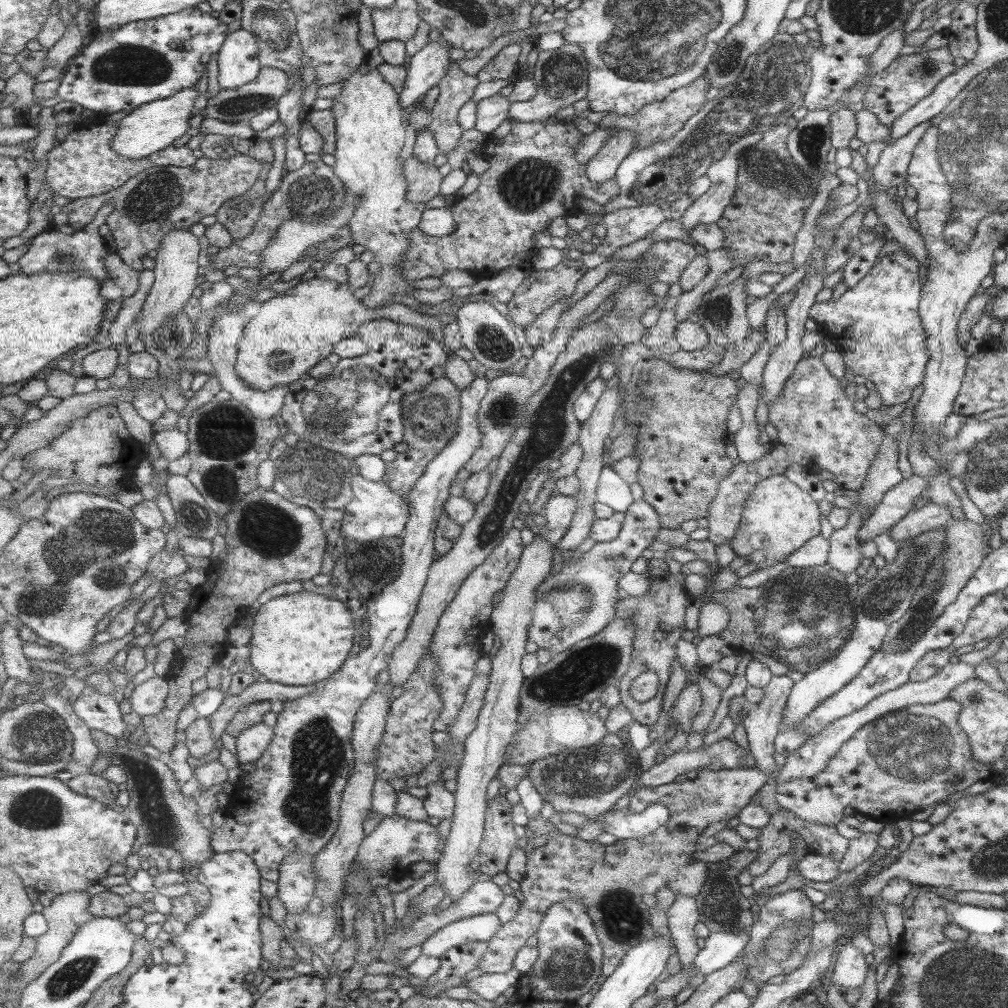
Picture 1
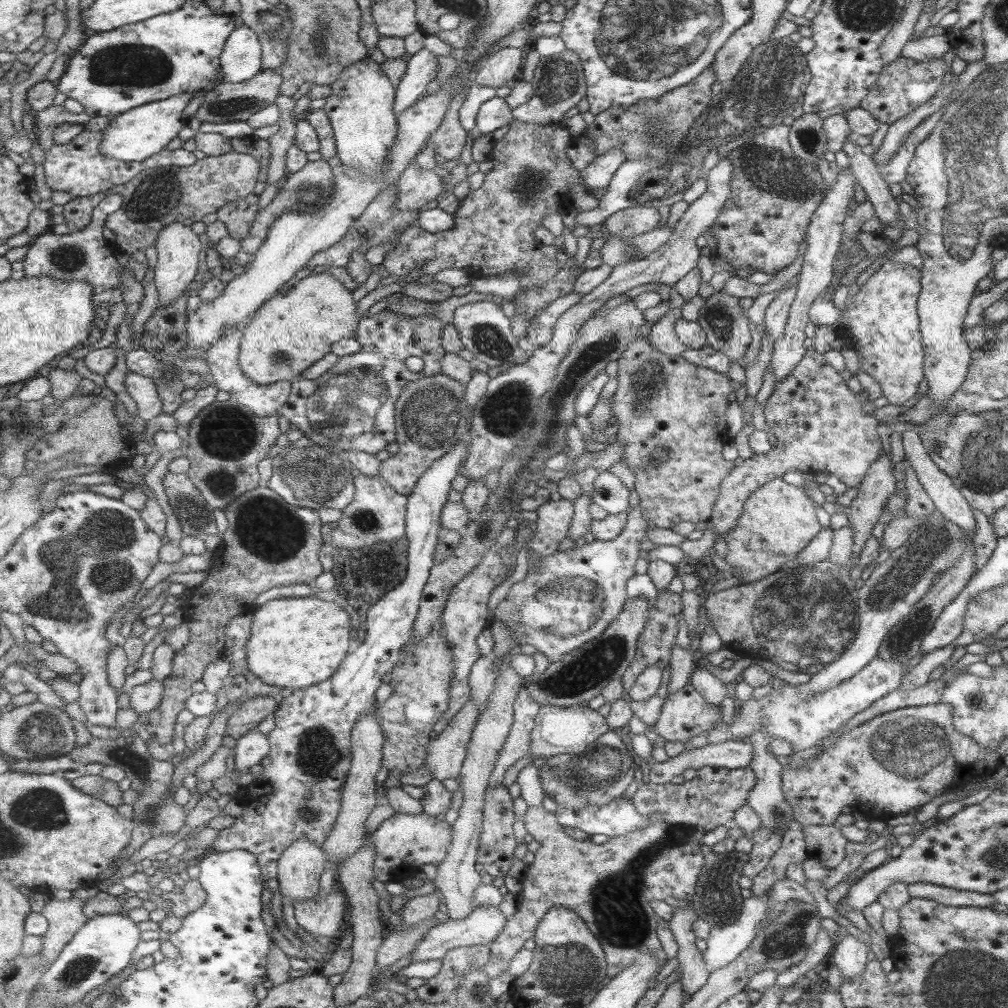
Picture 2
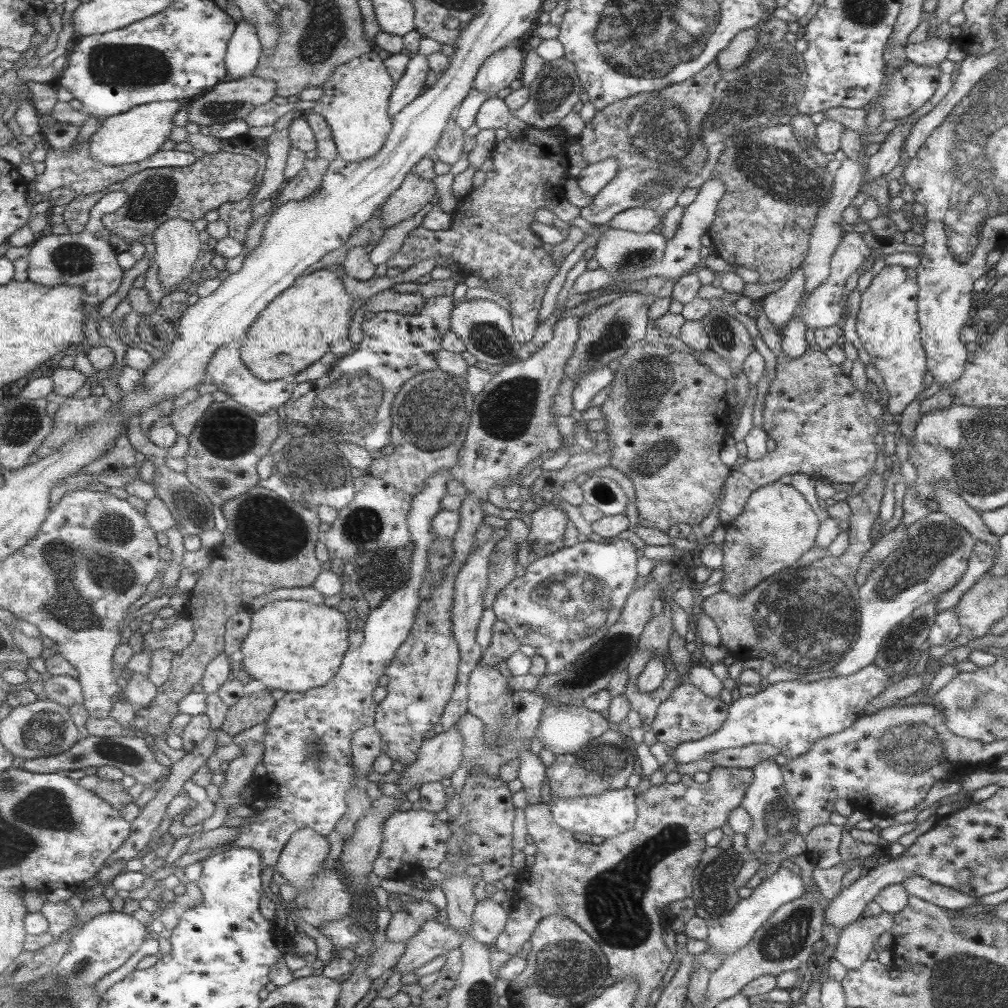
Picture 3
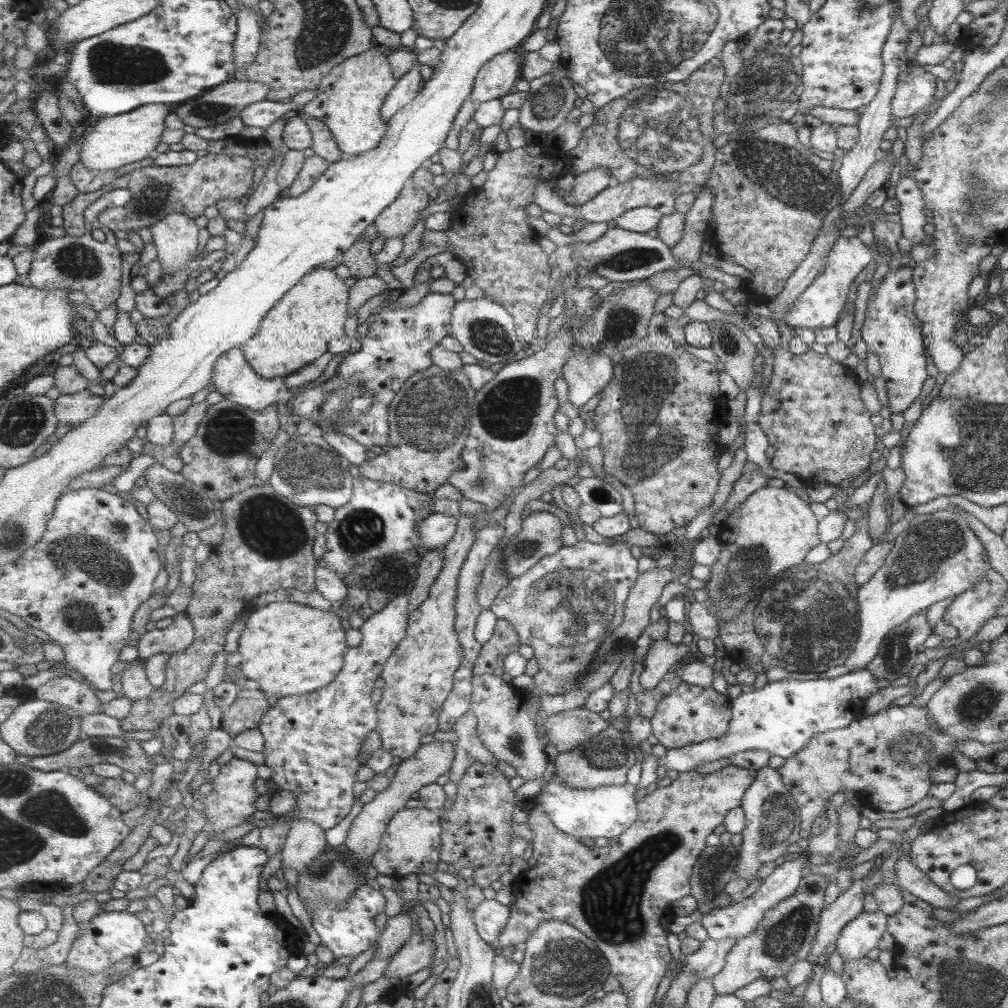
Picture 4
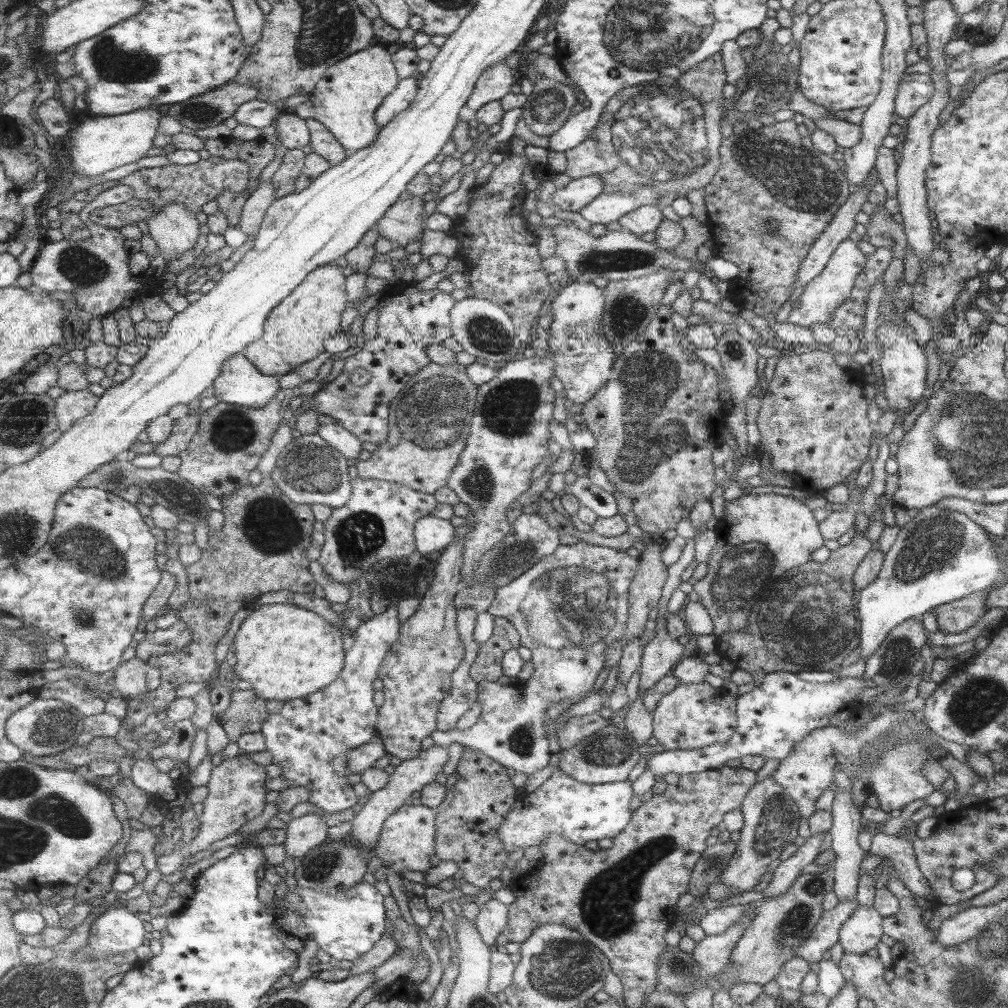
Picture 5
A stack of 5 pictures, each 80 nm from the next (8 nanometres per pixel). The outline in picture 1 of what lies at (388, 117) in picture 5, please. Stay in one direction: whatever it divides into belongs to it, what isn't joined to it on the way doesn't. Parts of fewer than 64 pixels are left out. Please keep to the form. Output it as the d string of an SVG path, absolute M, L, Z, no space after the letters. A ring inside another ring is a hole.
M441 37L438 42L427 43L419 52L409 58L408 79L400 93L402 109L413 109L414 104L423 100L425 94L438 86L449 70L450 44Z

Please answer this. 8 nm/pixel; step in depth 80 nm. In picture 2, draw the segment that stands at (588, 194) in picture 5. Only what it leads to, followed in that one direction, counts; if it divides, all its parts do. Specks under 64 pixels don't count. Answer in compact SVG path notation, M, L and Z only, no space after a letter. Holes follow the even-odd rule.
M613 149L595 160L582 170L585 185L589 189L603 189L609 187L617 170L627 161L625 153L619 149Z

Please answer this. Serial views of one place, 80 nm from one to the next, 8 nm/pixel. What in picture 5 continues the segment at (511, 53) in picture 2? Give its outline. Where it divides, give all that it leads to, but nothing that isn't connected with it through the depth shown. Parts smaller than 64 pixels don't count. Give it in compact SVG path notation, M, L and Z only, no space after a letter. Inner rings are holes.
M500 62L478 80L476 90L466 105L471 110L478 112L486 104L505 98L511 93L513 84L515 84L515 78L513 78L512 70L506 65L506 62Z

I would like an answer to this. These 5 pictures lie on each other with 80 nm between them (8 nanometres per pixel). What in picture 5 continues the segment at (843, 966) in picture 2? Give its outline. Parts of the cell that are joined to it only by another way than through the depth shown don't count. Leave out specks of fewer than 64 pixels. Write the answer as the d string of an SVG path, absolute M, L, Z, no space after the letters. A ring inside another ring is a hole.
M857 905L839 932L838 942L845 953L863 954L881 938L881 914L872 906Z

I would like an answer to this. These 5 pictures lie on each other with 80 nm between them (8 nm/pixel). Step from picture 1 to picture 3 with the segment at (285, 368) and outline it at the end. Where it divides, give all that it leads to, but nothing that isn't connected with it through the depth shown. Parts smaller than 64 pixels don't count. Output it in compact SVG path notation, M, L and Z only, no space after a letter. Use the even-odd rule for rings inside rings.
M322 268L300 277L281 300L269 305L240 341L243 362L264 382L294 377L321 360L335 342L349 336L354 301L337 272Z

